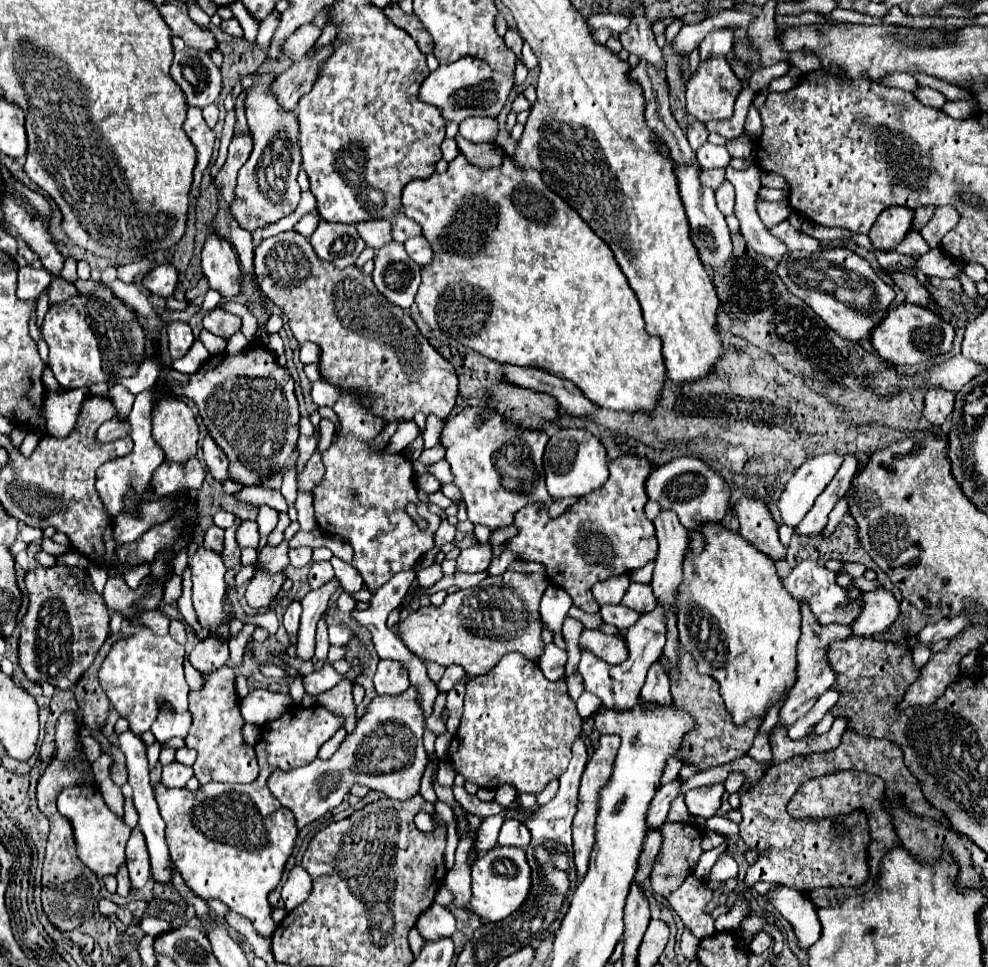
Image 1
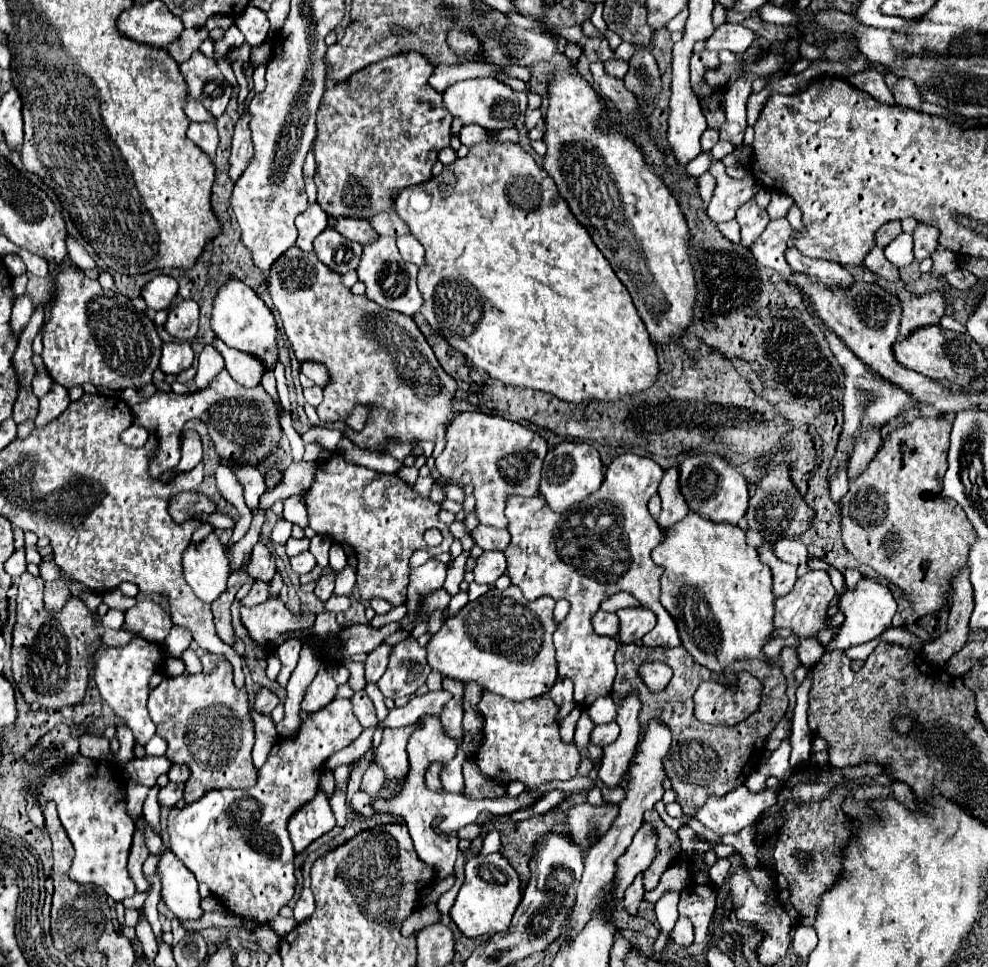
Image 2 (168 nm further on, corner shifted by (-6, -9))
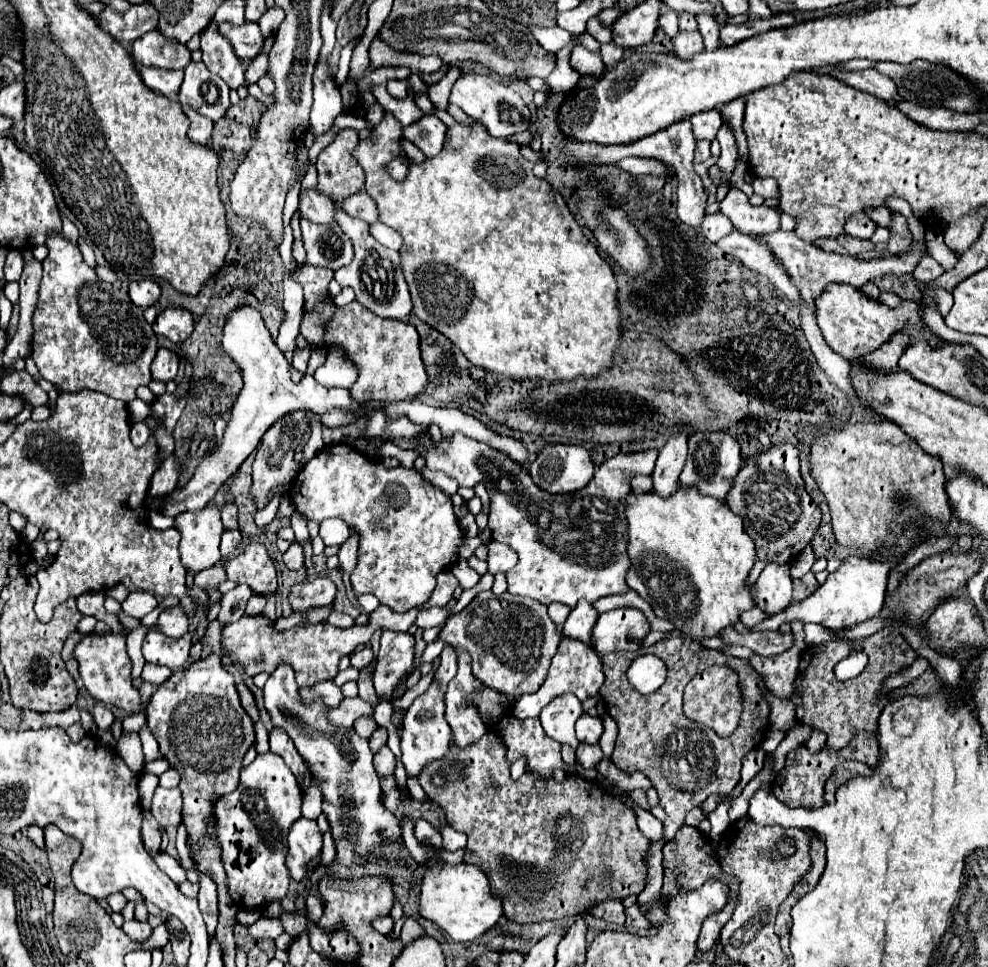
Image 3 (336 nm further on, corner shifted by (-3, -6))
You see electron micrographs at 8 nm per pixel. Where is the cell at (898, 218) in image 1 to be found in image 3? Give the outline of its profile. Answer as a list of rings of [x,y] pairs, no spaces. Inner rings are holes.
[[[855,214],[847,220],[845,224],[845,232],[849,236],[855,236],[855,238],[863,238],[863,240],[869,240],[873,236],[873,232],[877,230],[877,224],[867,216],[867,214]]]

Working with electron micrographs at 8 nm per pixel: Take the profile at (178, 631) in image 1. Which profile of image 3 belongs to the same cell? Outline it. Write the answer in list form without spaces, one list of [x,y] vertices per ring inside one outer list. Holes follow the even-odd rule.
[[[169,608],[165,610],[159,620],[157,620],[157,626],[167,634],[167,636],[173,636],[173,638],[179,638],[183,634],[189,632],[189,620],[187,616],[183,614],[183,610],[179,608]]]

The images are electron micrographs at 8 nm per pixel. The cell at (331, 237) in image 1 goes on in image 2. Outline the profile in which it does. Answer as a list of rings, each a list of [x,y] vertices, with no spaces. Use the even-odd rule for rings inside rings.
[[[324,229],[314,239],[314,253],[326,267],[344,275],[358,267],[362,245],[354,241],[346,241],[340,233],[334,233],[334,229]]]

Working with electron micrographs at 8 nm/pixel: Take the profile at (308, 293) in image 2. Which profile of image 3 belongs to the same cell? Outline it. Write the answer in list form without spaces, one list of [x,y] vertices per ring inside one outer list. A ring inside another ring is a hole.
[[[311,264],[295,266],[293,280],[305,290],[305,304],[299,334],[313,346],[321,350],[339,350],[349,360],[357,364],[359,378],[353,384],[351,398],[361,400],[409,400],[419,396],[427,386],[427,370],[421,360],[421,342],[413,324],[379,318],[371,314],[359,302],[351,302],[347,306],[337,306],[329,292],[329,282],[333,280],[333,270],[315,268]]]

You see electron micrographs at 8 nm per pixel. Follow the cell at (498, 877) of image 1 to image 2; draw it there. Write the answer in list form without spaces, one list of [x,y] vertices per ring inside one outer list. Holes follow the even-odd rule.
[[[492,853],[486,857],[476,855],[464,865],[464,871],[466,879],[450,909],[452,921],[462,931],[462,935],[470,939],[504,931],[510,925],[510,917],[514,915],[518,901],[522,901],[522,889],[516,871],[504,857],[500,857],[500,853]]]

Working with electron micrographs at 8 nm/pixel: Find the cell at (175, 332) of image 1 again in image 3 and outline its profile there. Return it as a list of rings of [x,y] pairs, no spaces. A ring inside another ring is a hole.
[[[159,348],[153,364],[151,364],[151,374],[155,380],[161,382],[169,382],[177,376],[177,368],[179,368],[179,354],[175,350],[169,348]]]

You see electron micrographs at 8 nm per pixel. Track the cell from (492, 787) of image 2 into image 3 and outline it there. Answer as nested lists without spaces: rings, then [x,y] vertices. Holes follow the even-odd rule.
[[[487,732],[465,750],[451,744],[447,758],[427,764],[427,770],[419,776],[419,784],[435,804],[443,806],[451,828],[467,834],[469,852],[465,854],[465,862],[473,862],[485,870],[491,880],[491,890],[503,900],[505,916],[517,924],[577,916],[585,906],[599,904],[607,898],[639,894],[647,884],[647,850],[651,840],[639,830],[633,808],[603,790],[589,788],[577,774],[567,774],[563,784],[553,778],[547,778],[545,784],[535,774],[523,774],[513,782],[505,762],[503,742],[493,732]],[[451,764],[463,764],[463,768],[455,770]],[[433,774],[441,774],[445,784],[435,786],[431,782]]]

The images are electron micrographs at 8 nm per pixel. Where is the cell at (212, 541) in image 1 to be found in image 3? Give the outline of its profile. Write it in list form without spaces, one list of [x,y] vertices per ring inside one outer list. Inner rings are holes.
[[[227,504],[225,510],[221,510],[221,520],[223,520],[223,526],[225,530],[235,530],[239,524],[237,524],[237,510],[233,508],[235,504]]]

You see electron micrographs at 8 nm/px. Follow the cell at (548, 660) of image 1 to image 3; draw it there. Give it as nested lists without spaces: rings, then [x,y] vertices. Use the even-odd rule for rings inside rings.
[[[563,694],[541,710],[539,720],[547,736],[561,744],[571,744],[573,748],[577,748],[579,740],[575,738],[575,722],[581,714],[581,702],[573,694]]]

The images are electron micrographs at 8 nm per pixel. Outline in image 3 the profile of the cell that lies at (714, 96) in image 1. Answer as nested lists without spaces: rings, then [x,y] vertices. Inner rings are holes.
[[[679,32],[673,38],[673,46],[679,58],[691,58],[691,54],[699,54],[699,50],[705,50],[703,38],[699,32]]]

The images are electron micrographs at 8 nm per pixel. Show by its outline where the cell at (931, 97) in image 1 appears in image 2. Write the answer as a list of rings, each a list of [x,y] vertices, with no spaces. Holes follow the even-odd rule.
[[[898,79],[898,83],[892,89],[892,95],[898,105],[914,107],[914,109],[922,105],[922,99],[918,99],[918,87],[910,79]]]

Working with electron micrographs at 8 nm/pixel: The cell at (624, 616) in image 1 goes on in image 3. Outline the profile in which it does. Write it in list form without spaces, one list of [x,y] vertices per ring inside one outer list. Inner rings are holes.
[[[579,600],[577,606],[567,616],[561,632],[569,638],[579,638],[581,642],[589,642],[591,630],[595,626],[595,618],[599,618],[599,612],[589,602]]]

